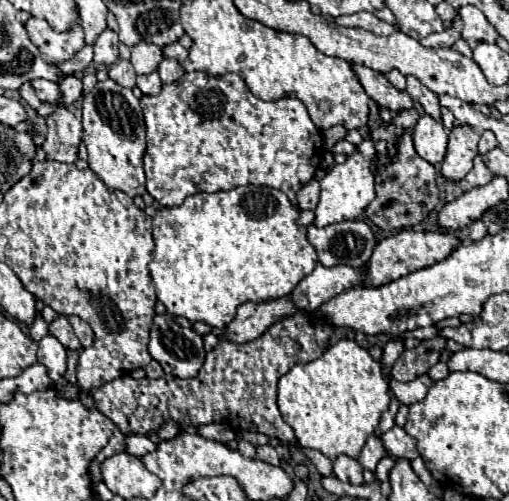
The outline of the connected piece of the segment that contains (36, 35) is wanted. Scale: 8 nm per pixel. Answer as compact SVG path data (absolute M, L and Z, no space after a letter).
M31 17L25 23L25 29L47 63L63 63L67 59L73 59L75 53L85 45L81 19L75 19L69 31L57 33L43 19Z

